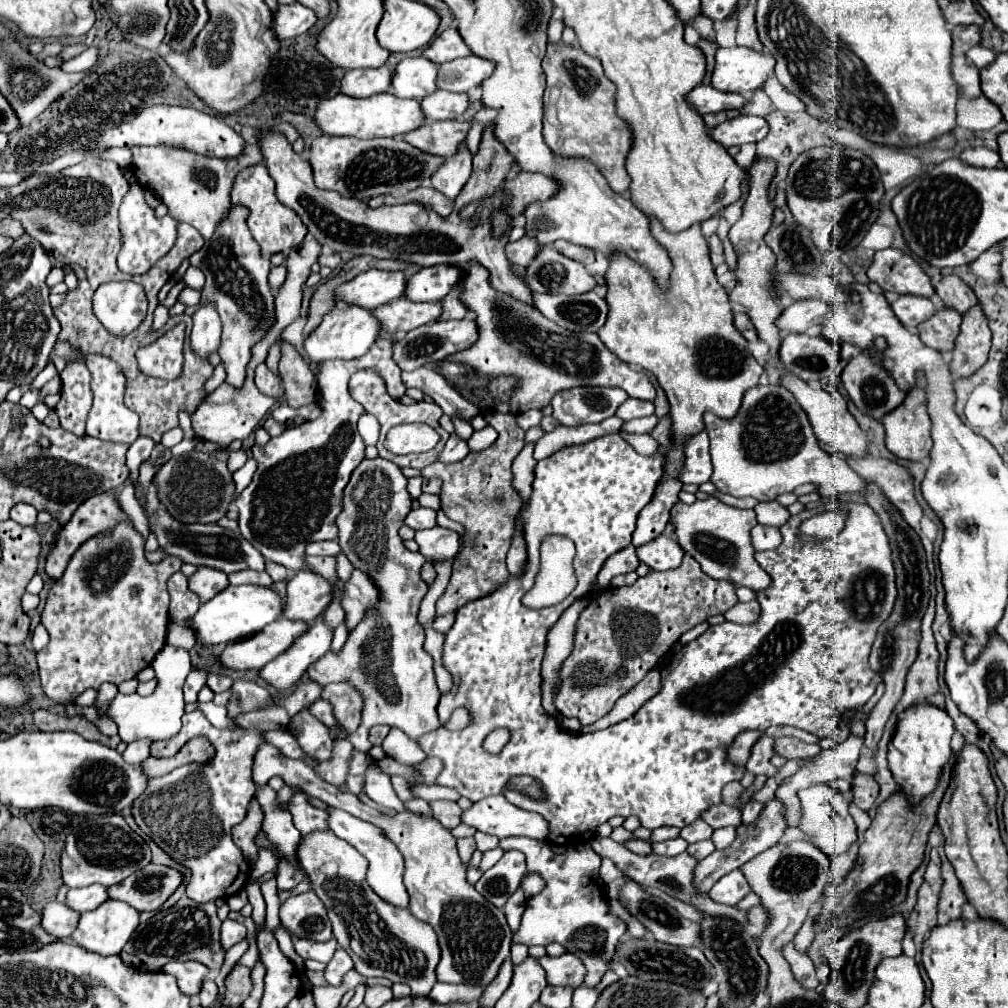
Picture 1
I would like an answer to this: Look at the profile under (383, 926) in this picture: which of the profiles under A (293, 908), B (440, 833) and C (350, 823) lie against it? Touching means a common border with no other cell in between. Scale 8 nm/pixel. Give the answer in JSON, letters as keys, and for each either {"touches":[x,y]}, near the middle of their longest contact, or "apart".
{"A":{"touches":[326,910]},"B":{"touches":[436,937]},"C":{"touches":[367,870]}}

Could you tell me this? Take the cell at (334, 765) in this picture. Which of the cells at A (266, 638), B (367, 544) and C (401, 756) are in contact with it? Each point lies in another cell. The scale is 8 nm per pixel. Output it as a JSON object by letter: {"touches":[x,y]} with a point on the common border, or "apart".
{"A":"apart","B":{"touches":[350,743]},"C":"apart"}

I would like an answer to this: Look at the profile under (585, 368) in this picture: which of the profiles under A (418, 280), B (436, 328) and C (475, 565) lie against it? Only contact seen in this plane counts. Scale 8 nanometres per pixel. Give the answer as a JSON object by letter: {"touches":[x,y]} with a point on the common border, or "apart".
{"A":{"touches":[463,278]},"B":{"touches":[472,344]},"C":{"touches":[504,412]}}

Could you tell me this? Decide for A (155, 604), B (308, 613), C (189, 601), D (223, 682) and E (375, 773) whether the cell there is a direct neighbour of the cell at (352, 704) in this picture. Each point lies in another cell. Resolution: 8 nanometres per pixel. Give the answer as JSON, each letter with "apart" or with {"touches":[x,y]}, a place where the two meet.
{"A":"apart","B":"apart","C":"apart","D":"apart","E":"apart"}

